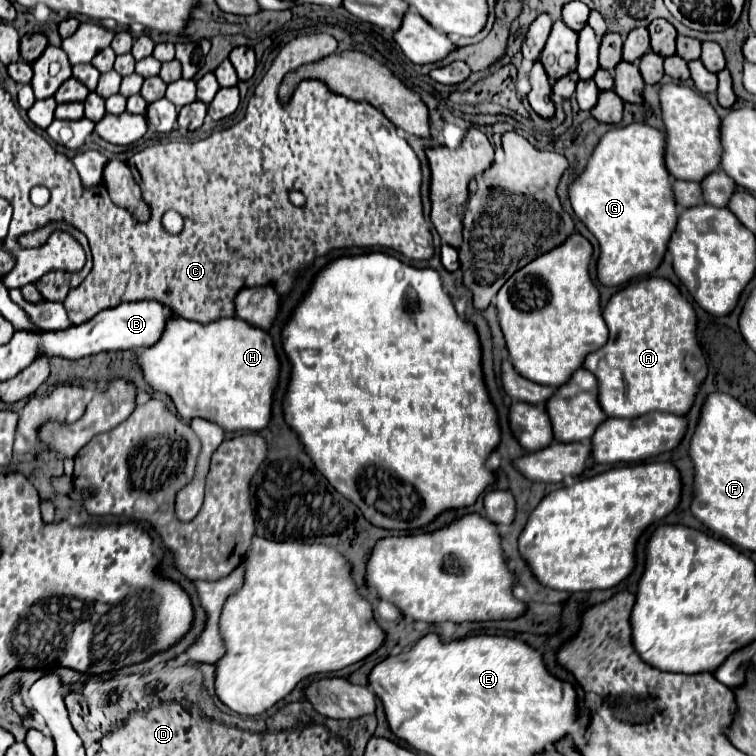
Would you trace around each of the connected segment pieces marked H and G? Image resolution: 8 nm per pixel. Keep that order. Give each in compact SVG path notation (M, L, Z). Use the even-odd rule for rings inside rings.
M182 317L168 319L160 339L154 345L136 351L132 367L140 371L144 383L150 385L152 391L164 393L172 399L178 415L184 421L200 417L224 427L224 431L260 431L268 425L272 389L278 383L278 357L270 335L262 329L248 327L248 323L244 323L242 319L218 319L208 325L188 321Z
M630 123L626 127L610 129L600 137L586 169L568 185L568 199L574 215L598 239L600 257L596 263L596 275L602 285L614 287L630 281L632 277L652 273L666 253L666 243L678 217L670 189L670 175L664 167L664 135L644 123Z

